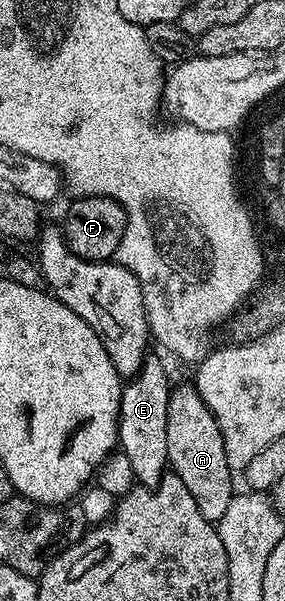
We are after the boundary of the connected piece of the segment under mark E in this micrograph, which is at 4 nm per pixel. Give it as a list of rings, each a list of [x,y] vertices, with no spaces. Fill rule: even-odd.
[[[155,355],[147,356],[141,371],[123,385],[123,394],[119,404],[119,443],[118,448],[129,455],[133,463],[133,475],[143,487],[154,487],[168,472],[167,424],[169,423],[169,399],[173,381],[167,378],[167,369],[163,361]]]

